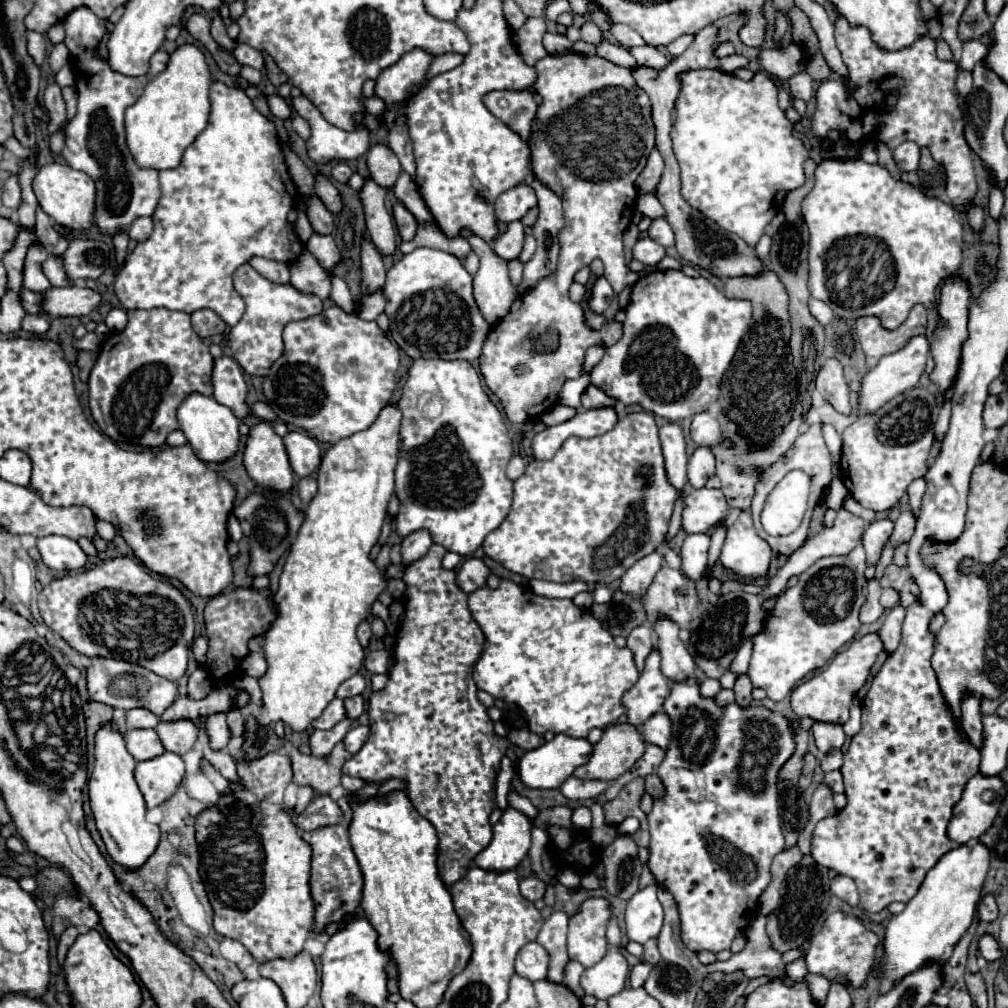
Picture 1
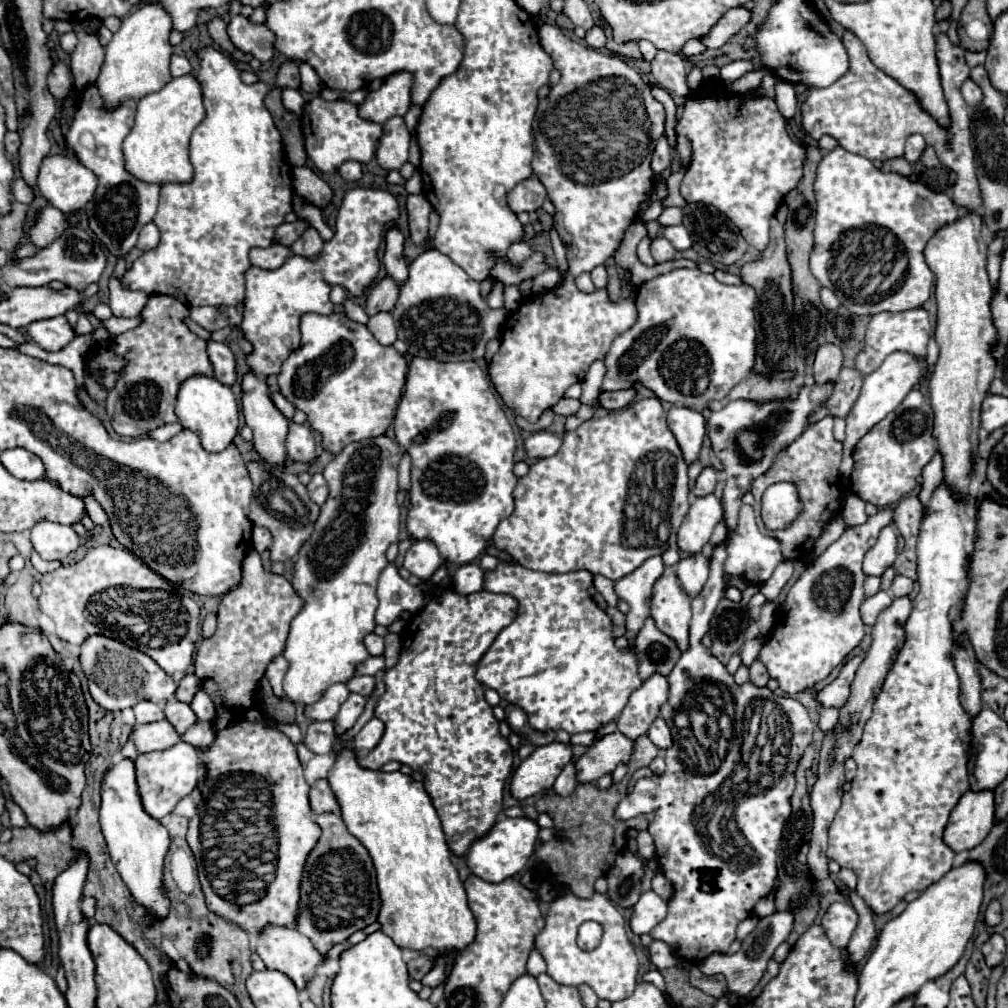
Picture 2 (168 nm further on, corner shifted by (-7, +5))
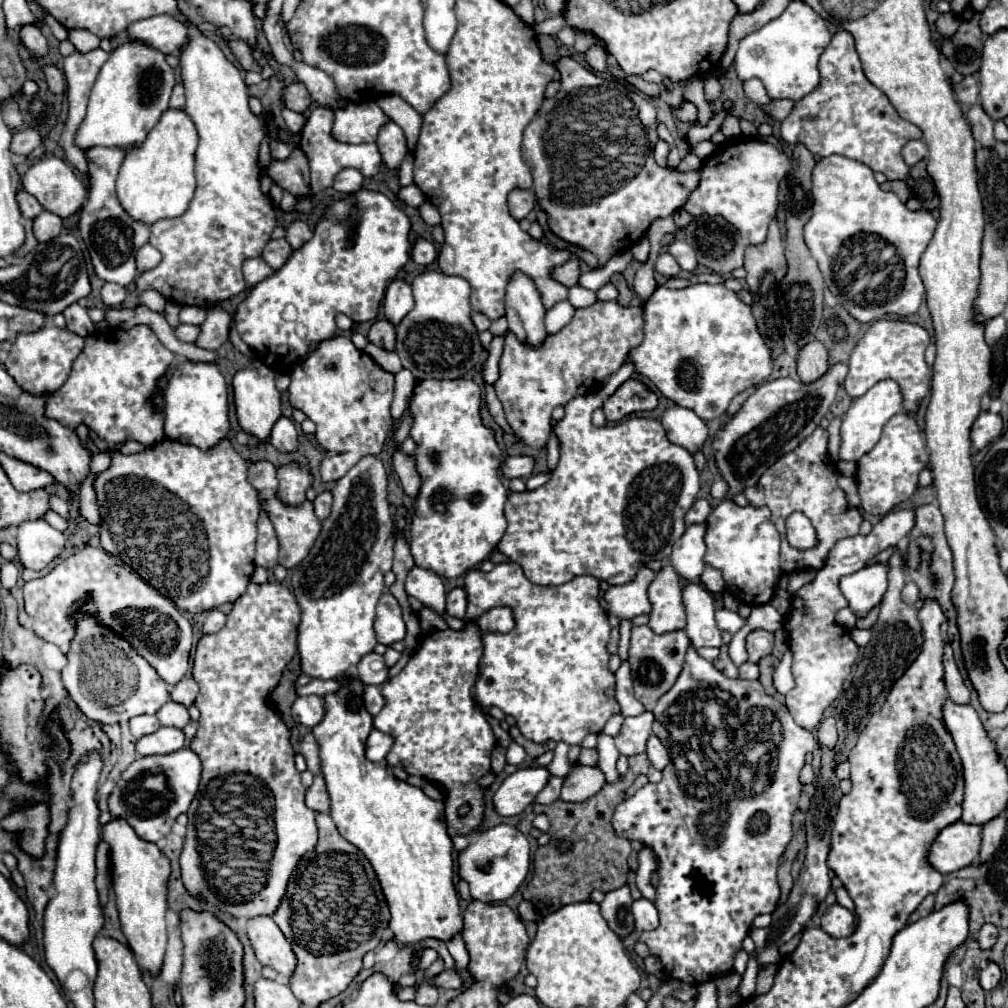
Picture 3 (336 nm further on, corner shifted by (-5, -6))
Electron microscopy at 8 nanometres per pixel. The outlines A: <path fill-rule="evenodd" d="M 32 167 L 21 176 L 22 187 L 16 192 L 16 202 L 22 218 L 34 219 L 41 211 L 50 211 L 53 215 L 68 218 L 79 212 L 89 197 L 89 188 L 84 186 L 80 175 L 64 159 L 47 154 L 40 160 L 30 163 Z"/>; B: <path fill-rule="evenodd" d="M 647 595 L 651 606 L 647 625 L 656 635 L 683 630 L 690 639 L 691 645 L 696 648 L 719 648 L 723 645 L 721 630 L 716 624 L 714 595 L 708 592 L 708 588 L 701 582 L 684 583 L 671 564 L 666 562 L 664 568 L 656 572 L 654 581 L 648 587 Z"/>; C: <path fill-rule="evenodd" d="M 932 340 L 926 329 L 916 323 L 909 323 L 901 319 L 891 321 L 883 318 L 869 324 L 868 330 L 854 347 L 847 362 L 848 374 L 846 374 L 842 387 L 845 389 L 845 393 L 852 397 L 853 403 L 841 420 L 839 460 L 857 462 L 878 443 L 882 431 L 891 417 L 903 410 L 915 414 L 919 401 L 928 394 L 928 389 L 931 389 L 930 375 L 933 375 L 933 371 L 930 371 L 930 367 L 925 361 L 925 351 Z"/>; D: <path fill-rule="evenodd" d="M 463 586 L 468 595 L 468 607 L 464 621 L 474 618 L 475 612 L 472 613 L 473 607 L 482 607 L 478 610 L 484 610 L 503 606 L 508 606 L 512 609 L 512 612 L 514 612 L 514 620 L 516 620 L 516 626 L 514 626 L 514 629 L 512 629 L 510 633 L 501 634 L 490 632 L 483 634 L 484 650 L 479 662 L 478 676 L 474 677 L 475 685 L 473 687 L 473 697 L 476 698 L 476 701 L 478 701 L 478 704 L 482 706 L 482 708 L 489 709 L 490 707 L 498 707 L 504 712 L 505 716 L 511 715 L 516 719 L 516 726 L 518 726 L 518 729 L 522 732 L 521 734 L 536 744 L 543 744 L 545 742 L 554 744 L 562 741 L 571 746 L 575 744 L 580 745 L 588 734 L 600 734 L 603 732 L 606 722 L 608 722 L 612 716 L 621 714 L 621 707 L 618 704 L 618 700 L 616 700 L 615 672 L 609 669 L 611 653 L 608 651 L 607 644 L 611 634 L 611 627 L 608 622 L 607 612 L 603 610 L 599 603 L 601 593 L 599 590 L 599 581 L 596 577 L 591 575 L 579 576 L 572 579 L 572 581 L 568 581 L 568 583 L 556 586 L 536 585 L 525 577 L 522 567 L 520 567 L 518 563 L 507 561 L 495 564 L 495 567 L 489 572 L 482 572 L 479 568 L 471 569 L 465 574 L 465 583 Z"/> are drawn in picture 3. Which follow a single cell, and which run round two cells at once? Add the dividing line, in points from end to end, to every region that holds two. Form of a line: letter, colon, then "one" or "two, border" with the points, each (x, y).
A: two, border (21, 188), (31, 194), (43, 209)
B: two, border (684, 583), (680, 588), (680, 598), (686, 616), (686, 624), (683, 630)
C: two, border (853, 400), (878, 380), (892, 378), (901, 391), (904, 409)
D: one

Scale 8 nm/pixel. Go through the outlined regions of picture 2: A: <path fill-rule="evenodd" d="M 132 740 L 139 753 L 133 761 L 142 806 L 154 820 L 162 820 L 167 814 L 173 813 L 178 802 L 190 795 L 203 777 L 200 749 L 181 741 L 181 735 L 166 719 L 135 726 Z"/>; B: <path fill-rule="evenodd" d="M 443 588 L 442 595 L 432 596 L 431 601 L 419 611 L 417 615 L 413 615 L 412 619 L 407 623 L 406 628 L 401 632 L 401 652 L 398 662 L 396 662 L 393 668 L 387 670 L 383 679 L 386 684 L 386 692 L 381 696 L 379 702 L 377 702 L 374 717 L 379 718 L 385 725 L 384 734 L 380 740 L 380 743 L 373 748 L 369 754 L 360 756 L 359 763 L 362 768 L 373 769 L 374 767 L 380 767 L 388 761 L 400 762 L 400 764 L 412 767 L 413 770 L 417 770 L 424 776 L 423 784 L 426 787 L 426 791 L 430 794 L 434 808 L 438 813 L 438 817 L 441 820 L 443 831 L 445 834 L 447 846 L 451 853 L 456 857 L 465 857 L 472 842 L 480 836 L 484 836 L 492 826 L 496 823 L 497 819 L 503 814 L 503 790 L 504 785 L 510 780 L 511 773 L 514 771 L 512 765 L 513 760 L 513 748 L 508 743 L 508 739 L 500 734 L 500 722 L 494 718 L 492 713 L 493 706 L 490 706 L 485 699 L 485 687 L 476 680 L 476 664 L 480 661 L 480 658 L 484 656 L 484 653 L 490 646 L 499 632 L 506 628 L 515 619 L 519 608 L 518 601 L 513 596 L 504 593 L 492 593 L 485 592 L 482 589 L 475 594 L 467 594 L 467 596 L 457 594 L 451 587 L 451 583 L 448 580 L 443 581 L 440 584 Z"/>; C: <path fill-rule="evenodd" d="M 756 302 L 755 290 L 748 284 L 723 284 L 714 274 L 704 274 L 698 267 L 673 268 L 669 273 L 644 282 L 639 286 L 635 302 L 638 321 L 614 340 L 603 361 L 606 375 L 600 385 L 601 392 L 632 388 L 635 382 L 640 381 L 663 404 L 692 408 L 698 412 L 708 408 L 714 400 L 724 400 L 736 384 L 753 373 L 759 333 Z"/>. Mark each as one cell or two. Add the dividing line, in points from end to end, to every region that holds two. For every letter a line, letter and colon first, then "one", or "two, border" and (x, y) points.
A: two, border (180, 741), (165, 749), (139, 753)
B: one
C: one

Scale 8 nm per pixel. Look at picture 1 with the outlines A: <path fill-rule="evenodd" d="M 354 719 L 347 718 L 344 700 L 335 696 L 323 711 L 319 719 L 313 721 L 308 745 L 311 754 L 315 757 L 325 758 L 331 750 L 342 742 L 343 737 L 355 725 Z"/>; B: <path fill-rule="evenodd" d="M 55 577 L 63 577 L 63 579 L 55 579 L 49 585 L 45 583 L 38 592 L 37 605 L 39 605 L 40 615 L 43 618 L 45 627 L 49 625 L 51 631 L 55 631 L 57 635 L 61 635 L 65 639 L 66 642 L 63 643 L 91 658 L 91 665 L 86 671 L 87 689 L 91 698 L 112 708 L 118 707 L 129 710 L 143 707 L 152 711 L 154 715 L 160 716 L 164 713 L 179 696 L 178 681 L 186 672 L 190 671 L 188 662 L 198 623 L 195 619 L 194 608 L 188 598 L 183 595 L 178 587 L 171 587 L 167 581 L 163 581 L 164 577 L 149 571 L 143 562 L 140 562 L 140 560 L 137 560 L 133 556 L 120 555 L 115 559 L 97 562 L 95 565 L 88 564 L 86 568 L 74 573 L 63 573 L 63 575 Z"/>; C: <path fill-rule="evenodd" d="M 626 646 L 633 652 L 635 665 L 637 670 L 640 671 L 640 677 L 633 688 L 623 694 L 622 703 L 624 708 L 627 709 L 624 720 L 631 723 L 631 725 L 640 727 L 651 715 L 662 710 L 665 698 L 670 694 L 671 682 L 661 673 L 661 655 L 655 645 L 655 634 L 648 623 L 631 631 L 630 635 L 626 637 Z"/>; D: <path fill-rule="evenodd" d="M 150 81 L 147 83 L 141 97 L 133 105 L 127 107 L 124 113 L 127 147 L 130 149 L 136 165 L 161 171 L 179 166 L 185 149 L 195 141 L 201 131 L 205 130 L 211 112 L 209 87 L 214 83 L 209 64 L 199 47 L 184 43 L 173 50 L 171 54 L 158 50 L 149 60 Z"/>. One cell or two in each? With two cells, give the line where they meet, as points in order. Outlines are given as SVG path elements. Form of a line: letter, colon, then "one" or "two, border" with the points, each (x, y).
A: two, border (346, 718), (341, 719), (328, 729), (312, 729)
B: two, border (91, 659), (94, 656), (100, 656), (126, 660), (134, 664), (140, 664), (177, 683)
C: two, border (655, 645), (645, 658), (641, 672)
D: two, border (169, 54), (165, 67), (150, 78)

